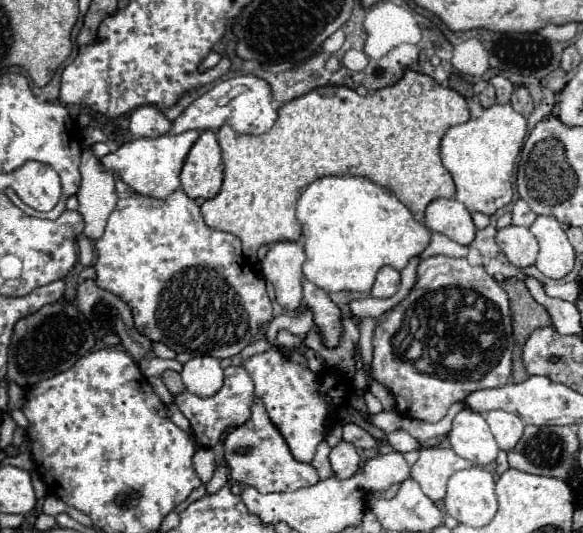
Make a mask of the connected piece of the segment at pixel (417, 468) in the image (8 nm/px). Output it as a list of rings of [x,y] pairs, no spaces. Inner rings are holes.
[[[430,447],[420,449],[420,459],[412,465],[410,477],[420,483],[432,501],[440,501],[446,495],[446,481],[452,473],[472,465],[472,461],[458,457],[450,447]]]

